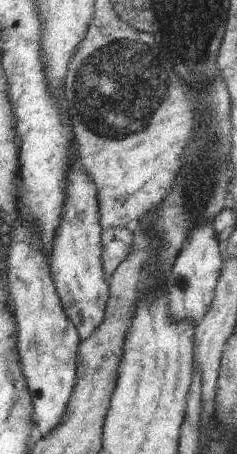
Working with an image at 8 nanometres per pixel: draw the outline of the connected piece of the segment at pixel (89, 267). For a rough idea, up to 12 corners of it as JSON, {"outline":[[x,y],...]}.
{"outline":[[78,160],[50,276],[88,340],[104,320],[96,186]]}

